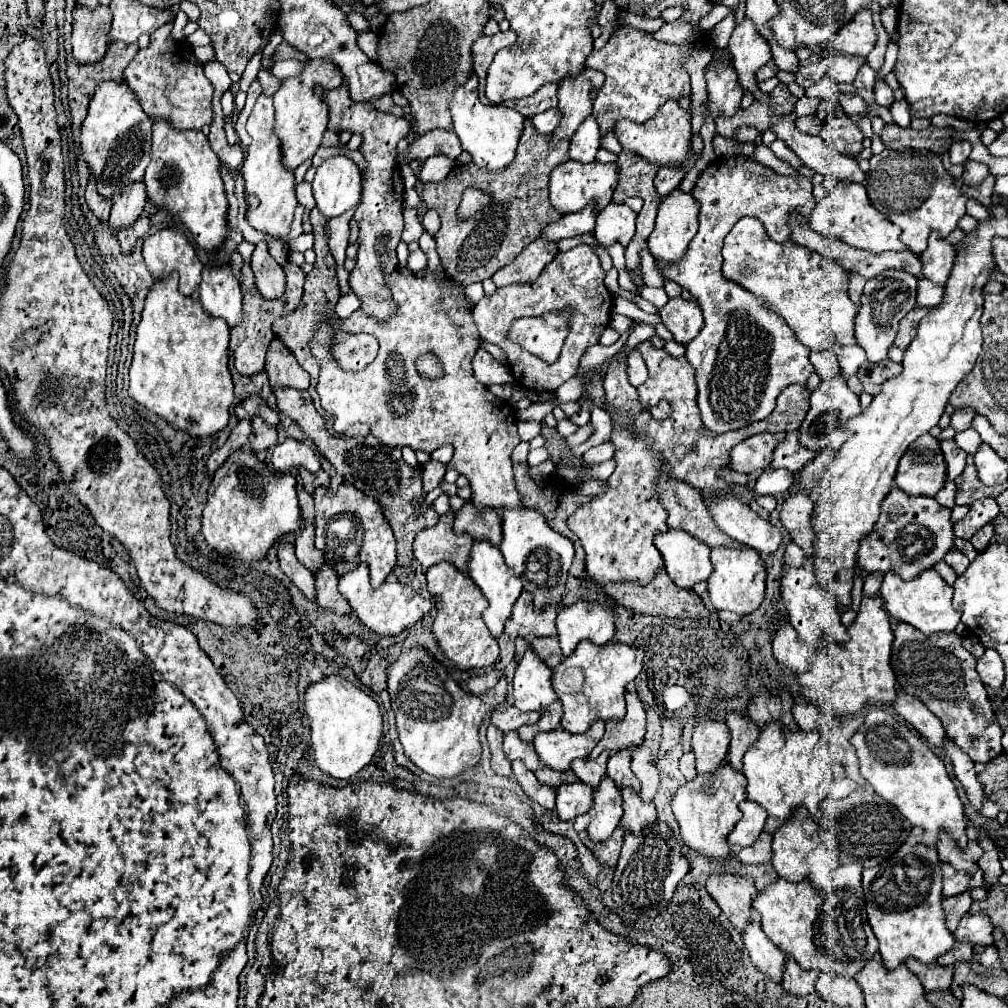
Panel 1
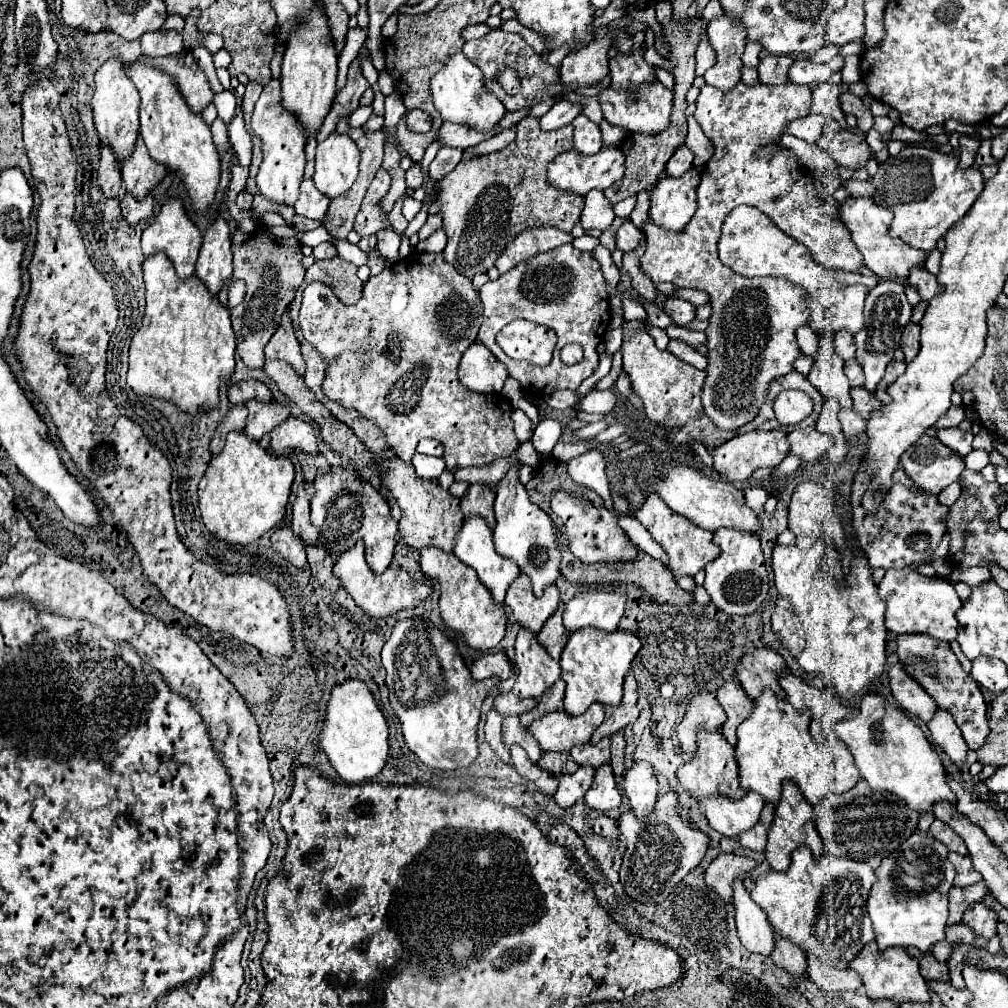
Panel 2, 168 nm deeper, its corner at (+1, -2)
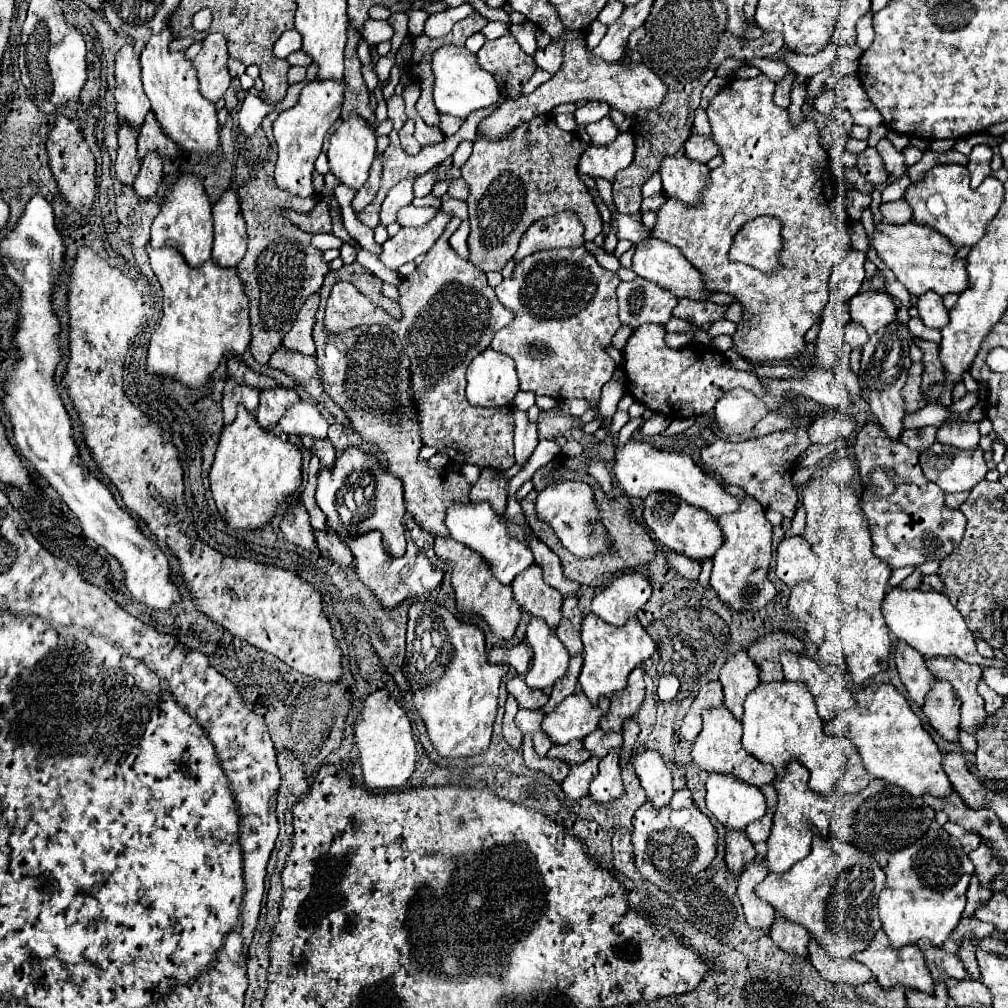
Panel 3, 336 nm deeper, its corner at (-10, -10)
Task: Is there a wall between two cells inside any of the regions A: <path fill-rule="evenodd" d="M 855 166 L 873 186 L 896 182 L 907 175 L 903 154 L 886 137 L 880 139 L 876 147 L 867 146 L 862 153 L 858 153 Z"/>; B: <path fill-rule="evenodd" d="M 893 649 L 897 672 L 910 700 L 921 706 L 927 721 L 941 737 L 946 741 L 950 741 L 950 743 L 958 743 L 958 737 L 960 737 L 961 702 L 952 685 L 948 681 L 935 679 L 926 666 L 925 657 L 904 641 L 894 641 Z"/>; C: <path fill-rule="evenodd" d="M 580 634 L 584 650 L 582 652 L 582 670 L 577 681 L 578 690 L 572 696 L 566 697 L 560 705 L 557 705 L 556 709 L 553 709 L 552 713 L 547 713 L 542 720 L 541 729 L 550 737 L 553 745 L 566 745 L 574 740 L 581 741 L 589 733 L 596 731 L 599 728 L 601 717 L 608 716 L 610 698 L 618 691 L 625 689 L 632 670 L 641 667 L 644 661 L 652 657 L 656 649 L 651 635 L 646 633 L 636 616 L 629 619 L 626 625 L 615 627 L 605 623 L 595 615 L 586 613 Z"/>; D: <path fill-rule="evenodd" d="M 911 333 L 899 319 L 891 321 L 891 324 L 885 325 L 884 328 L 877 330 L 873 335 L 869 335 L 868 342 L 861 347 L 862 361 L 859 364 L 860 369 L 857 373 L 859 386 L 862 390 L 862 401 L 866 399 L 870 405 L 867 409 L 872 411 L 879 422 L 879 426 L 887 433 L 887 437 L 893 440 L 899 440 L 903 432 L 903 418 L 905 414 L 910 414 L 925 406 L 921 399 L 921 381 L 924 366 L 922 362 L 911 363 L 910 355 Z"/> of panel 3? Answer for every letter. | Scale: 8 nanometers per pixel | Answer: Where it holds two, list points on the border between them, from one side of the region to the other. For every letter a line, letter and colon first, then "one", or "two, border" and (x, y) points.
A: two, border (876, 147), (887, 170), (889, 180)
B: two, border (935, 679), (925, 696), (923, 706)
C: two, border (578, 690), (593, 705), (603, 697), (609, 700)
D: two, border (911, 363), (905, 382), (900, 390), (906, 413)

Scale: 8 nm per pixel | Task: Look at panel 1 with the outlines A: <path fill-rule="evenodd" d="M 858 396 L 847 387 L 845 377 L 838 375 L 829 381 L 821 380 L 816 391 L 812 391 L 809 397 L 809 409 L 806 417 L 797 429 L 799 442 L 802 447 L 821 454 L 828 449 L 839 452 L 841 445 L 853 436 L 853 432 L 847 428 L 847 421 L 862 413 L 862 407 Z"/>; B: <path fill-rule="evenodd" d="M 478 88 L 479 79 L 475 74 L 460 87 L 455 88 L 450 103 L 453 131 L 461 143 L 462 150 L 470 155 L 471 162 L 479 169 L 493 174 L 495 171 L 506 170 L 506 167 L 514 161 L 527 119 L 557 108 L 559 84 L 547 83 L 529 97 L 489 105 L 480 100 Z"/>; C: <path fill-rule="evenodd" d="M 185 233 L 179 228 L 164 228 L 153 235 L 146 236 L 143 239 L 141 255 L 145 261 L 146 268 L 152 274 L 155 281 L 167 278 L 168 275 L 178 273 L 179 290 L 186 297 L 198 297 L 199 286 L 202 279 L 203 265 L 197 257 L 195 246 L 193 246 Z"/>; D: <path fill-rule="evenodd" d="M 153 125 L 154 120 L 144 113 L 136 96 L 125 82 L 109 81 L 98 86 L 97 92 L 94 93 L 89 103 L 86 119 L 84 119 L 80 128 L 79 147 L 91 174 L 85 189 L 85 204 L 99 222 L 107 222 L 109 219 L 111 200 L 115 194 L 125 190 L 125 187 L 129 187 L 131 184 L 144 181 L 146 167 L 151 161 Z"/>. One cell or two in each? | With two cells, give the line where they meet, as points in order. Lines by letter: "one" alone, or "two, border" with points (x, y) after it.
A: one
B: two, border (502, 104), (517, 110), (527, 118)
C: one
D: two, border (92, 175), (95, 189), (102, 196), (110, 200)

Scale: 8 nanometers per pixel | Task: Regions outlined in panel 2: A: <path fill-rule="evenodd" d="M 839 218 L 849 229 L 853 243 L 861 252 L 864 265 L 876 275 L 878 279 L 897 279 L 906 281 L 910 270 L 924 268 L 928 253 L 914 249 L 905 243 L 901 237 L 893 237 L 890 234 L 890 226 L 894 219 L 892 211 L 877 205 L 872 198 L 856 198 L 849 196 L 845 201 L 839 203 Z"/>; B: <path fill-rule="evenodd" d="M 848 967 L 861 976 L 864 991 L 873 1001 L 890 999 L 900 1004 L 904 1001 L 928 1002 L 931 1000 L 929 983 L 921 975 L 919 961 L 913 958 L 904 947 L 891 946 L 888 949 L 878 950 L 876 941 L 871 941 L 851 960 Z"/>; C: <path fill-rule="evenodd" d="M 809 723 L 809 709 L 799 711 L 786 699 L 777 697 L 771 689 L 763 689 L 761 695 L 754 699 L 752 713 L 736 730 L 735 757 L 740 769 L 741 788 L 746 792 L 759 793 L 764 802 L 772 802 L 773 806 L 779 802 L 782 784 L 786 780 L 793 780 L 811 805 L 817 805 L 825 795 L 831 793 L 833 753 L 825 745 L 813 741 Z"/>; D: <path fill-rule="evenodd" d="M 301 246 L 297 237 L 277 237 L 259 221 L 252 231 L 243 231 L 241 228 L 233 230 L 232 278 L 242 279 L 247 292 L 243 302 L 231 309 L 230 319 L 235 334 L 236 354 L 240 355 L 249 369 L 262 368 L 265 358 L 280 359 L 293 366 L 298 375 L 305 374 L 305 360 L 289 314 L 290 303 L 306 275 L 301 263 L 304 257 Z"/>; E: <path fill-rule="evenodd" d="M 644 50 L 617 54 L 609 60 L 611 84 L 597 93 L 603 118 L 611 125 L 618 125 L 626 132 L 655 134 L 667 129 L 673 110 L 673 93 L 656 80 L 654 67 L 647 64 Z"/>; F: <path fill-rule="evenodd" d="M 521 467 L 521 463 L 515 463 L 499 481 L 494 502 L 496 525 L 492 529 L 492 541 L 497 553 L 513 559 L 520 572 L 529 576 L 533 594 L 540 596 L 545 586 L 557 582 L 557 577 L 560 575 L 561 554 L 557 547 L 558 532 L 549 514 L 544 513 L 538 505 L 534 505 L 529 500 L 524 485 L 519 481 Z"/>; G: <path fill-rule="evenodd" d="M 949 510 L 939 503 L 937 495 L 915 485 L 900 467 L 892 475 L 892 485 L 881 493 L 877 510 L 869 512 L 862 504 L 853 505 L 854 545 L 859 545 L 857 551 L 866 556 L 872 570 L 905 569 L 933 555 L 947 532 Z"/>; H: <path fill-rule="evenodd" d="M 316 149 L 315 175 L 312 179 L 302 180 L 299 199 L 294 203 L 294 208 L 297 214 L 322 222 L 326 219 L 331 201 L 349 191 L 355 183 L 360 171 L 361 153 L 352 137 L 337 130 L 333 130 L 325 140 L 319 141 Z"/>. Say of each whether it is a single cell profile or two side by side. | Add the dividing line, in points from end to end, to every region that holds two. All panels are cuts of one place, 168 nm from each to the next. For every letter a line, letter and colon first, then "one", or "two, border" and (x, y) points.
A: one
B: one
C: one
D: two, border (288, 309), (281, 315), (279, 326), (263, 347), (265, 357)
E: two, border (655, 80), (641, 82), (630, 89), (610, 85)
F: one
G: one
H: two, border (312, 178), (314, 184), (332, 199)

